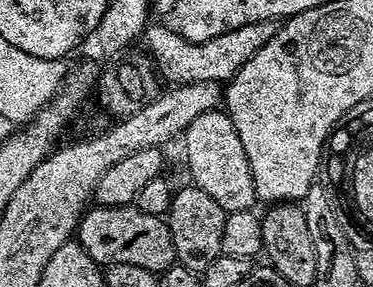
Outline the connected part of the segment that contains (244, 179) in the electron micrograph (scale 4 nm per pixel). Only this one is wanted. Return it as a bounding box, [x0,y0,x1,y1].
[183,110,258,213]

